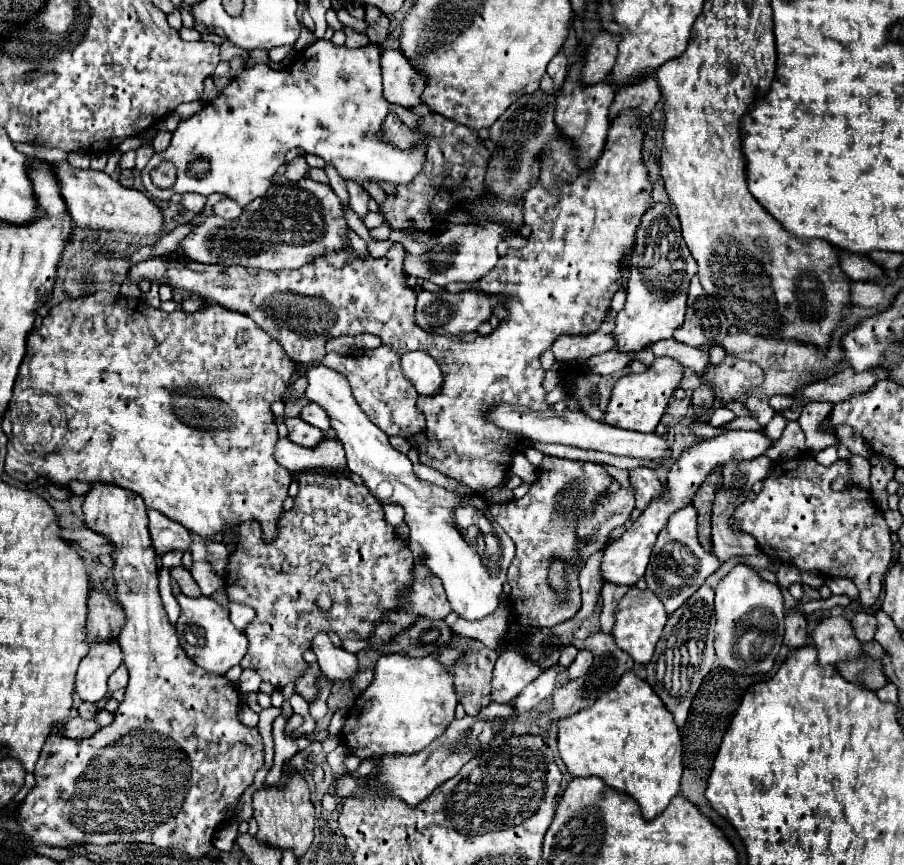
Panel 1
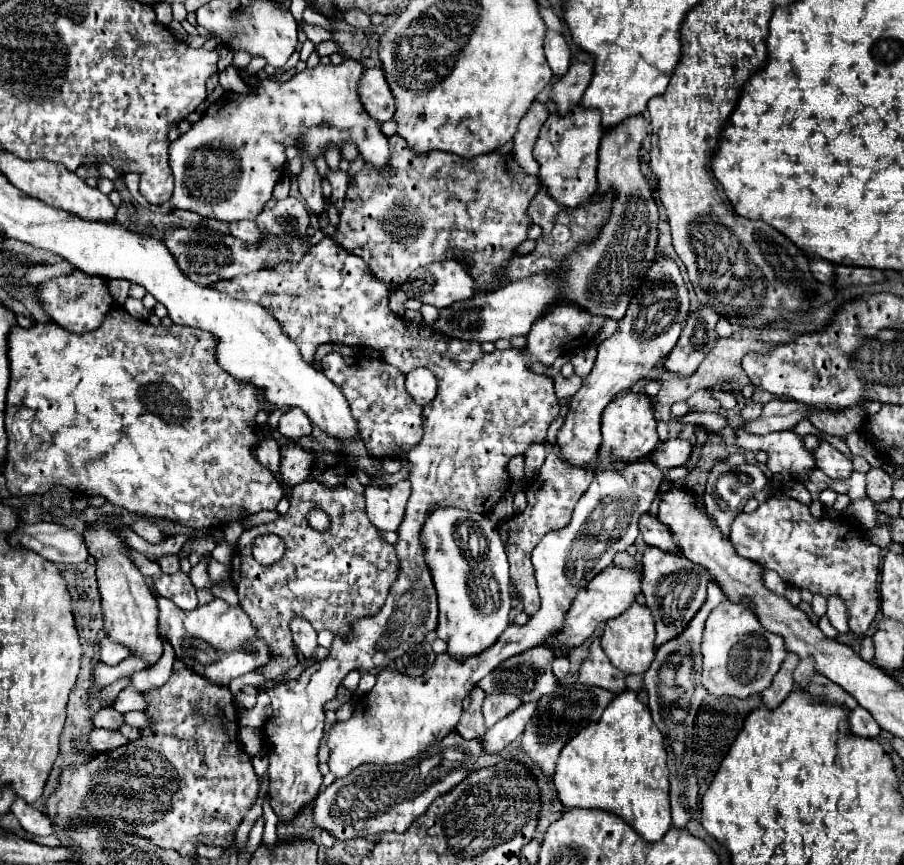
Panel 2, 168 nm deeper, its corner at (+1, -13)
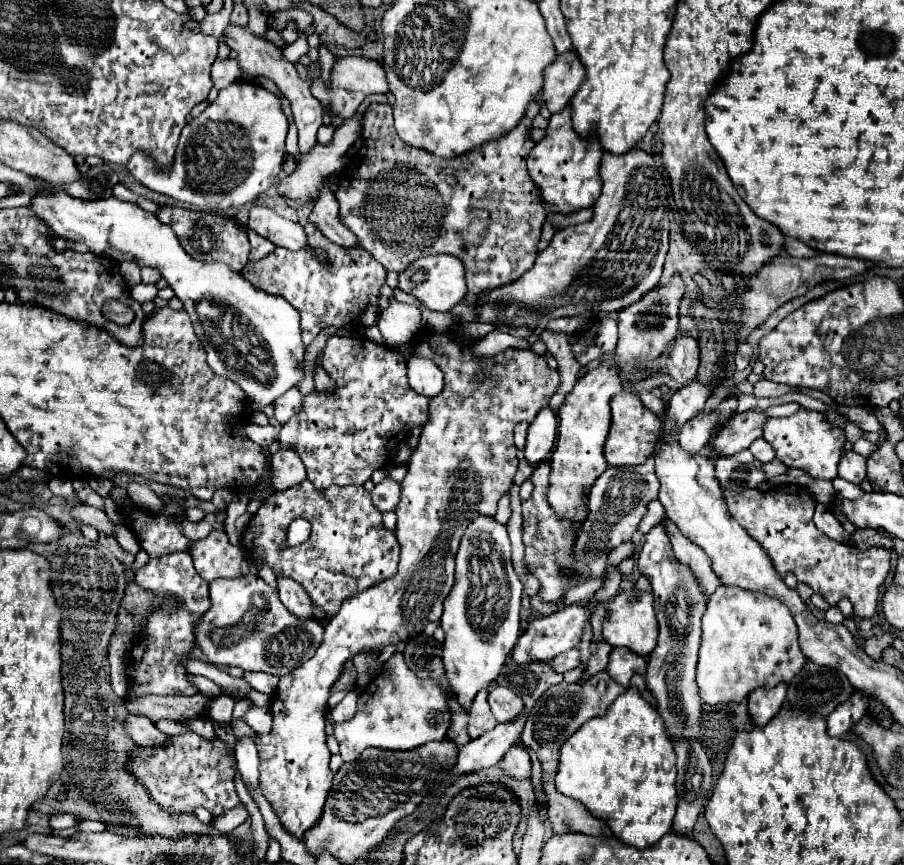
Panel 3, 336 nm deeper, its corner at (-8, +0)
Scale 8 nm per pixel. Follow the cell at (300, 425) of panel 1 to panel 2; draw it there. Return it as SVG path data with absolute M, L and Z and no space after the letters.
M282 447L280 449L280 479L284 485L298 485L310 475L310 455L298 447Z

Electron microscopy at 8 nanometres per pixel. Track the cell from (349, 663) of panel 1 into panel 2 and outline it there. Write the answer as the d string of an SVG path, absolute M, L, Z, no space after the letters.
M294 617L294 619L290 621L290 631L292 631L294 645L302 651L302 655L304 655L304 657L312 657L314 649L318 647L314 627L312 627L304 617Z

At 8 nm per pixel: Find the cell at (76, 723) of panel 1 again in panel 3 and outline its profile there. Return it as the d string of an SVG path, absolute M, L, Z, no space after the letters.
M127 716L125 728L127 728L127 736L137 740L137 746L157 746L167 740L167 734L159 732L153 726L153 722L149 722L149 718L143 716Z

